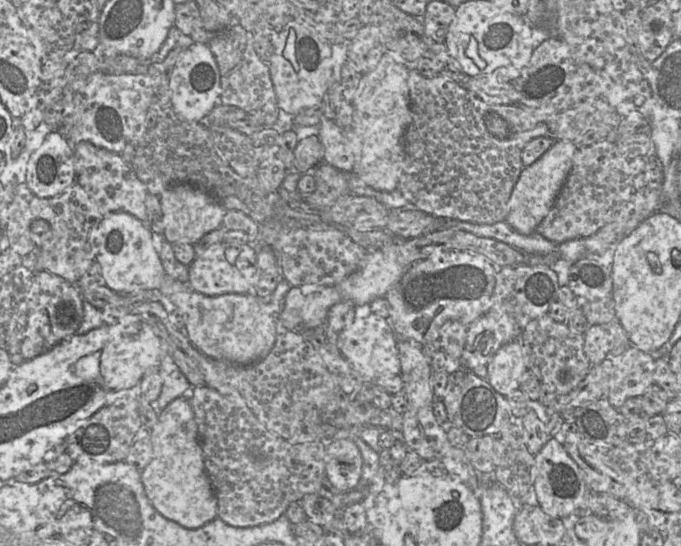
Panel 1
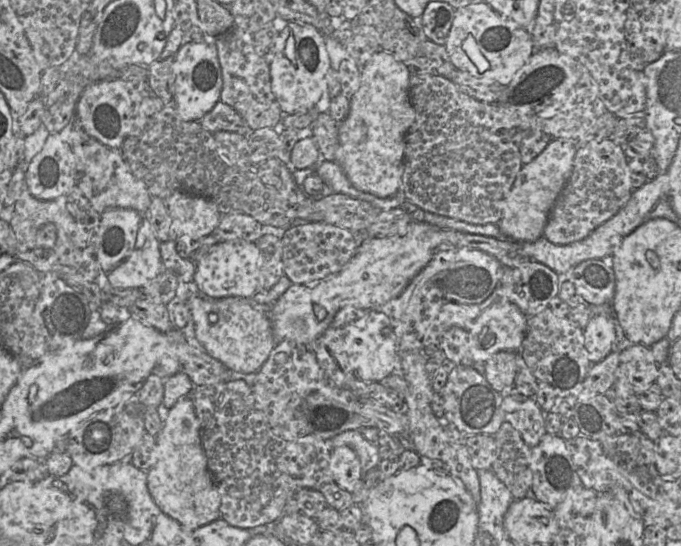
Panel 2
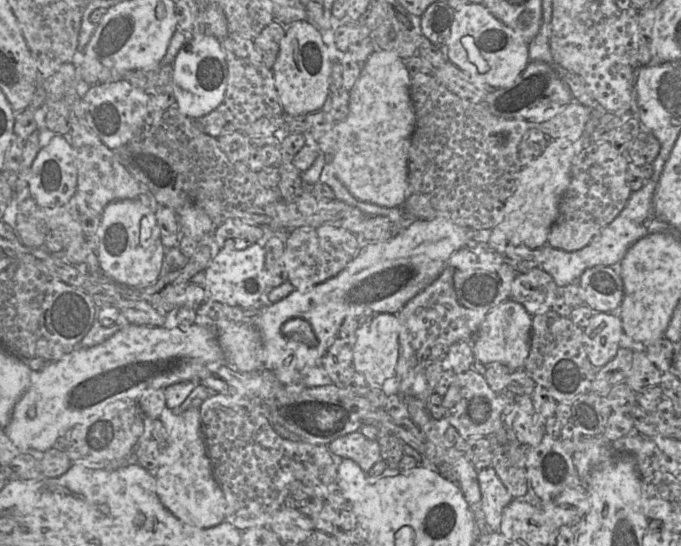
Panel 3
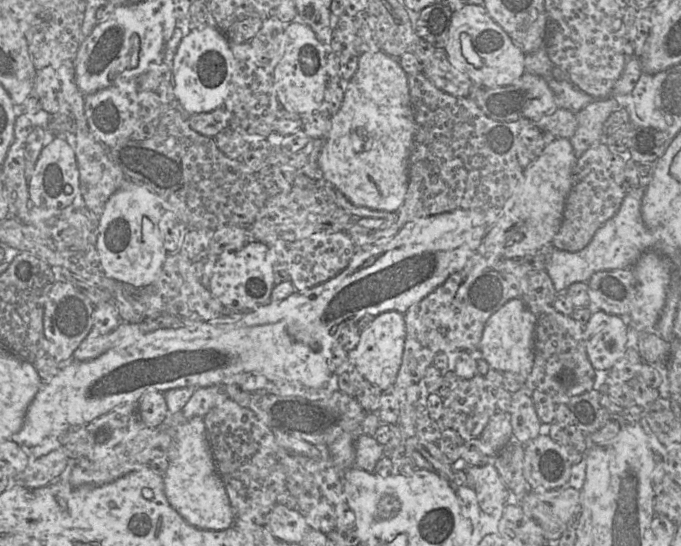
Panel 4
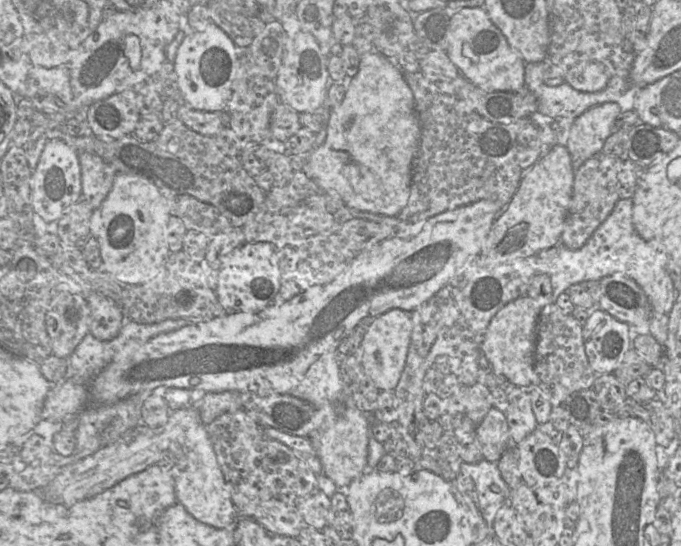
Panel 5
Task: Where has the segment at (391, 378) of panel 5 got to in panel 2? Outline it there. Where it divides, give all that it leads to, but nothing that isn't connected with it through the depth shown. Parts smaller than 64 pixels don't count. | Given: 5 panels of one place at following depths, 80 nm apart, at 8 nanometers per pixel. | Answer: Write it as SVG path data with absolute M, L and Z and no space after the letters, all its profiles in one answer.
M367 310L361 318L344 329L344 345L351 370L363 382L381 382L392 374L401 374L396 335L386 313Z

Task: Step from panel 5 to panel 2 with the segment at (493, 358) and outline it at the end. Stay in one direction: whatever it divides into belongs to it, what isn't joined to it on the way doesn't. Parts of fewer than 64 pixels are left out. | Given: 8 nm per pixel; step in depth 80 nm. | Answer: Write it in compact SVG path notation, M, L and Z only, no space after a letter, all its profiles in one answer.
M497 300L485 309L467 330L469 341L469 358L474 362L485 363L501 351L519 353L527 330L528 318L513 303Z

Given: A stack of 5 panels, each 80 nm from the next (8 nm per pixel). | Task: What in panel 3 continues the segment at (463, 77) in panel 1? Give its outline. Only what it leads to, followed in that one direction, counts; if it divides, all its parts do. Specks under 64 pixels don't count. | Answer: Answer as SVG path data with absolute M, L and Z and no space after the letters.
M424 35L419 39L417 56L402 59L410 77L417 74L432 74L432 70L444 65L448 60L444 49L433 45Z

